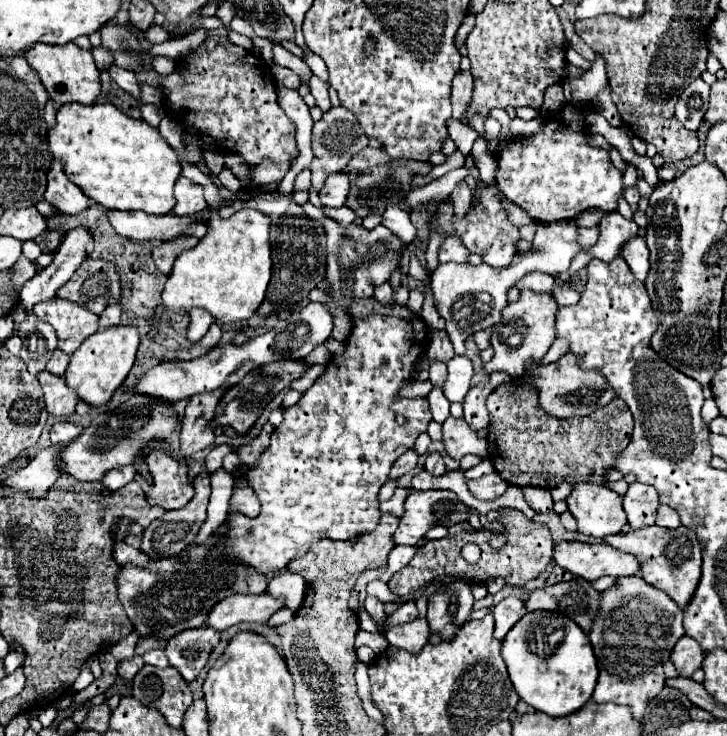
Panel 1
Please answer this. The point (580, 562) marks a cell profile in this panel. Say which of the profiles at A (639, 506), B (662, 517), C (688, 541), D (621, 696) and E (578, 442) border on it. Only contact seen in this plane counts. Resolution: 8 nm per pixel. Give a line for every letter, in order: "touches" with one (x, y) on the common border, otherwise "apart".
A: apart
B: apart
C: touches (626, 552)
D: touches (628, 575)
E: apart

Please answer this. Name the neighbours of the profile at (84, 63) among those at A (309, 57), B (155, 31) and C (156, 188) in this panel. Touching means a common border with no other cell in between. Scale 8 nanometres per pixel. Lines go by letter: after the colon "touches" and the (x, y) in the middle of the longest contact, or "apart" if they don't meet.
A: apart
B: apart
C: touches (77, 103)

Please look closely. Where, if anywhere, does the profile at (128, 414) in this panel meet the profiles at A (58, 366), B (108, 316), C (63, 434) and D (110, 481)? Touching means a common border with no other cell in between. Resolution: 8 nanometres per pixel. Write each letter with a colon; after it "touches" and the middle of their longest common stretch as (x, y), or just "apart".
A: apart
B: apart
C: touches (75, 438)
D: touches (114, 468)

